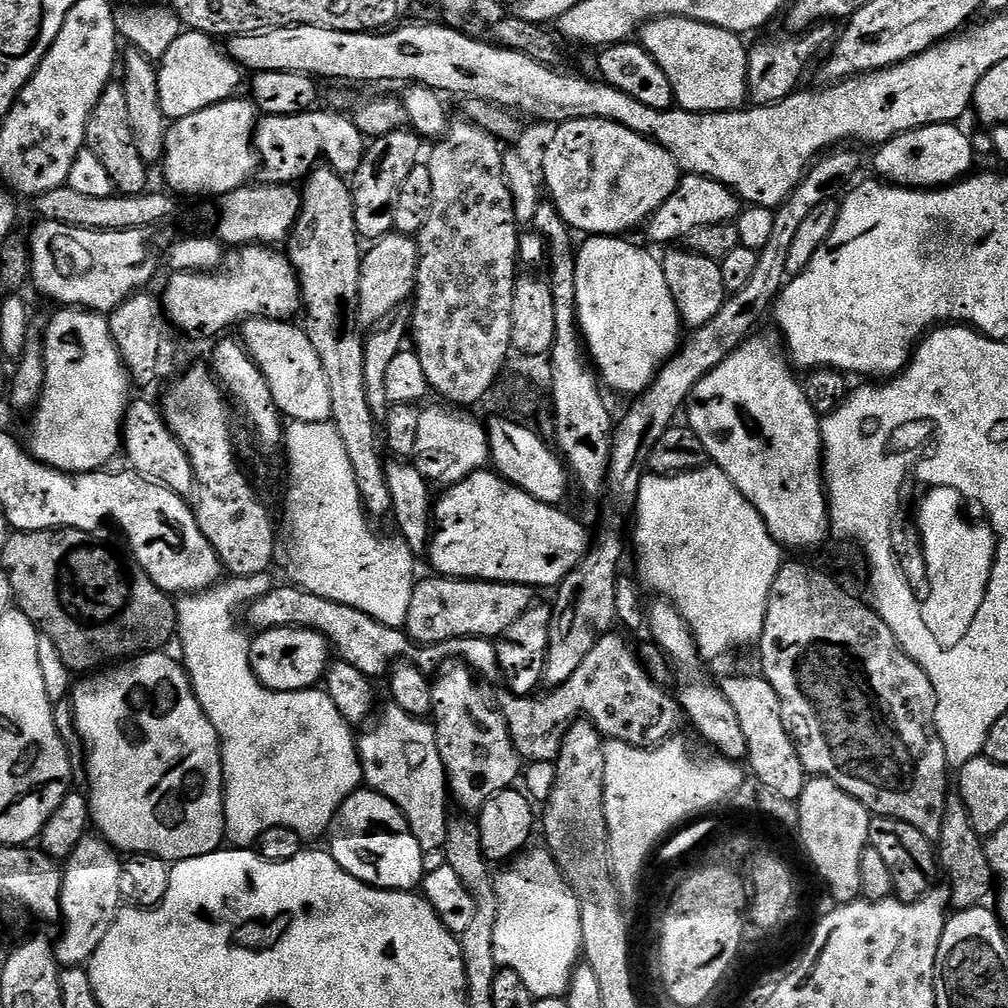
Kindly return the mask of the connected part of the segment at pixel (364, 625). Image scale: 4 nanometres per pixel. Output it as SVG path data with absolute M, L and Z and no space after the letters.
M284 582L281 588L280 585L273 586L269 592L251 601L246 611L249 624L247 627L253 633L265 632L271 628L312 628L321 632L328 637L339 659L354 666L354 670L362 670L362 674L369 678L387 677L393 664L408 660L429 674L435 673L449 662L463 662L481 681L501 679L495 639L486 636L463 636L441 644L421 646L409 640L408 633L401 629L386 626L370 614L354 610L354 606L342 606L338 602L330 602L330 598L318 598L318 594L310 594L305 588L297 588L291 582Z

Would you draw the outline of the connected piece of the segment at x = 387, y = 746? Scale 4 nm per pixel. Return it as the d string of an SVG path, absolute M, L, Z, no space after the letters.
M389 703L387 707L380 717L375 717L376 725L358 736L363 783L398 806L425 854L439 853L446 842L450 793L442 754L438 754L435 727L427 719L406 714L406 710L394 703Z

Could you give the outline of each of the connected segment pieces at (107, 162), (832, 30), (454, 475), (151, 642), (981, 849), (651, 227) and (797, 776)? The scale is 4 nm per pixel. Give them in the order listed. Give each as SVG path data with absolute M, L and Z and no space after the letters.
M113 82L102 90L102 98L98 98L98 106L90 114L86 122L84 143L94 150L98 162L106 166L106 174L110 174L110 182L114 182L116 192L122 196L141 196L149 191L148 172L150 166L138 154L138 146L134 142L134 130L130 126L130 114L126 103L126 90L123 83Z
M825 22L806 32L785 37L785 40L764 40L748 48L748 95L753 105L777 104L797 91L801 87L800 79L811 66L812 59L836 43L838 28L835 23Z
M447 402L423 407L419 414L417 445L412 457L416 469L429 483L451 486L487 467L491 459L487 427L469 409Z
M58 528L54 532L13 531L2 550L2 568L8 574L15 607L24 612L43 635L51 638L72 674L92 674L113 662L167 649L178 632L173 597L162 591L135 559L124 557L118 549L96 538L93 533L73 528Z
M959 791L948 794L946 814L942 818L942 834L938 841L938 864L948 871L947 883L950 885L950 904L953 909L978 908L985 903L988 891L994 888L994 873L988 861L985 841L976 833L970 814L966 810Z
M684 174L680 177L680 185L674 190L674 194L670 194L670 198L666 200L658 208L651 220L647 221L648 240L652 244L668 244L664 246L672 246L675 240L680 242L687 241L690 234L694 234L694 230L698 230L698 226L714 226L715 224L726 224L735 221L736 217L742 211L742 201L731 188L728 188L722 182L714 178L706 178L705 176L694 176Z
M755 675L728 676L722 681L723 692L730 700L730 705L734 706L739 725L746 736L747 767L751 775L756 776L759 782L779 798L799 801L810 777L802 766L802 758L798 758L798 750L790 734L786 734L786 726L782 726L782 702L778 698L778 690L774 690L774 686L770 686L763 675Z

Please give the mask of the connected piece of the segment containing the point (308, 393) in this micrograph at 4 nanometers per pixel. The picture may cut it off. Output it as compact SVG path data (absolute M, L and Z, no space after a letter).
M253 316L243 321L242 343L253 362L262 370L281 417L298 422L329 422L332 411L326 370L322 370L322 362L307 332L303 327L296 325L295 328L294 325L286 320Z

